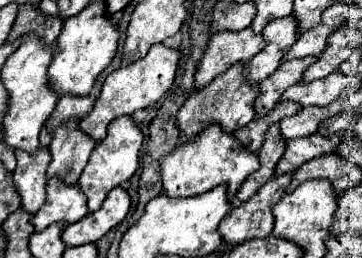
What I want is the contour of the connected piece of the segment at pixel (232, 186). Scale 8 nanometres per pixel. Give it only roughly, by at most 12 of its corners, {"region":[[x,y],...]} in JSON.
{"region":[[209,126],[161,162],[163,192],[189,198],[259,170],[257,154]]}

